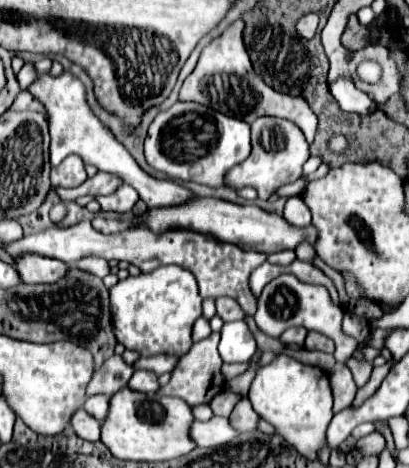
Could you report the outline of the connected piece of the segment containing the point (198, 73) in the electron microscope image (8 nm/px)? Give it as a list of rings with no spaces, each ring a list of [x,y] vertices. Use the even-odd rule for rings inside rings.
[[[237,19],[201,51],[195,71],[185,79],[179,91],[179,101],[193,101],[199,105],[207,105],[219,113],[241,119],[245,123],[253,123],[257,117],[263,115],[283,117],[293,121],[311,143],[317,129],[315,113],[309,109],[303,97],[291,97],[287,93],[279,93],[271,89],[259,75],[255,75],[241,35],[243,35],[243,21]],[[209,87],[213,87],[215,93],[209,93]]]

